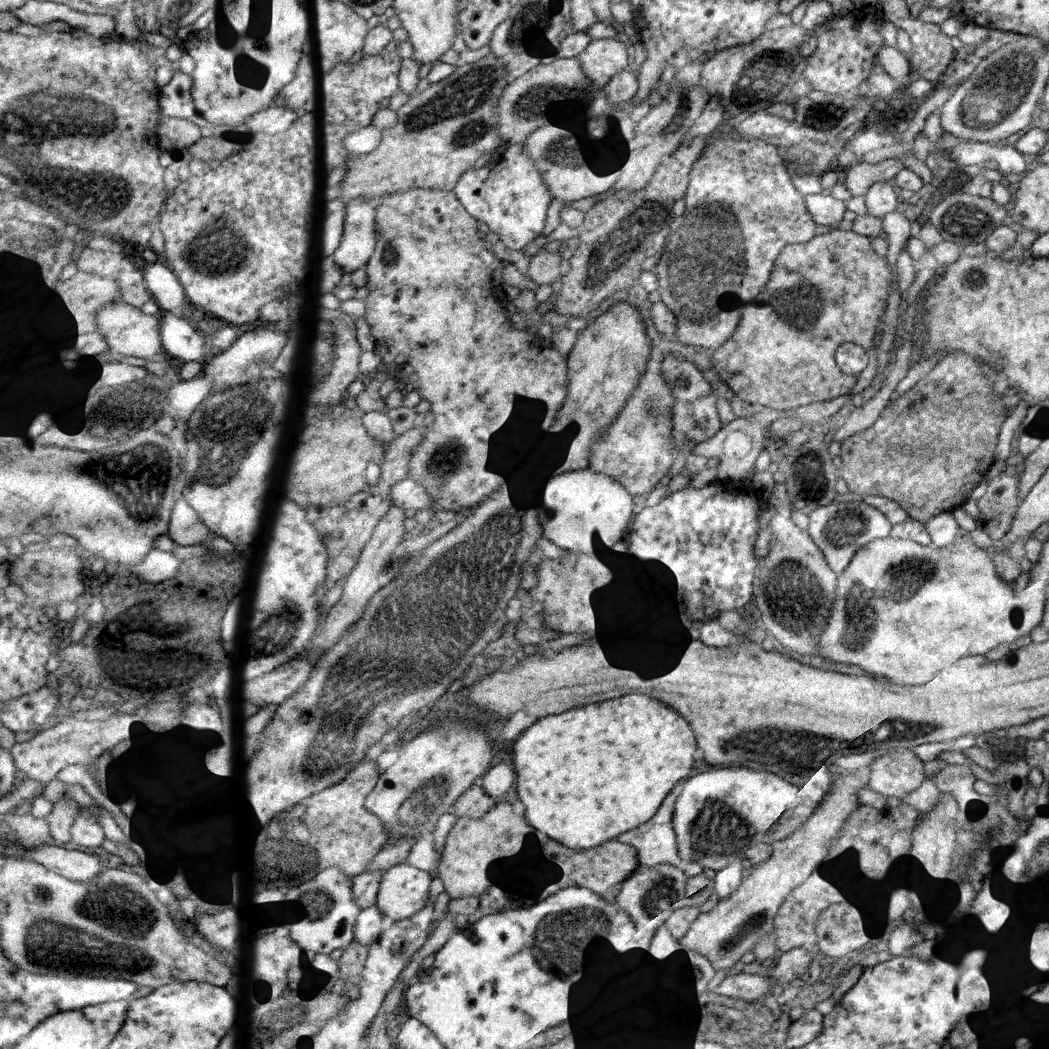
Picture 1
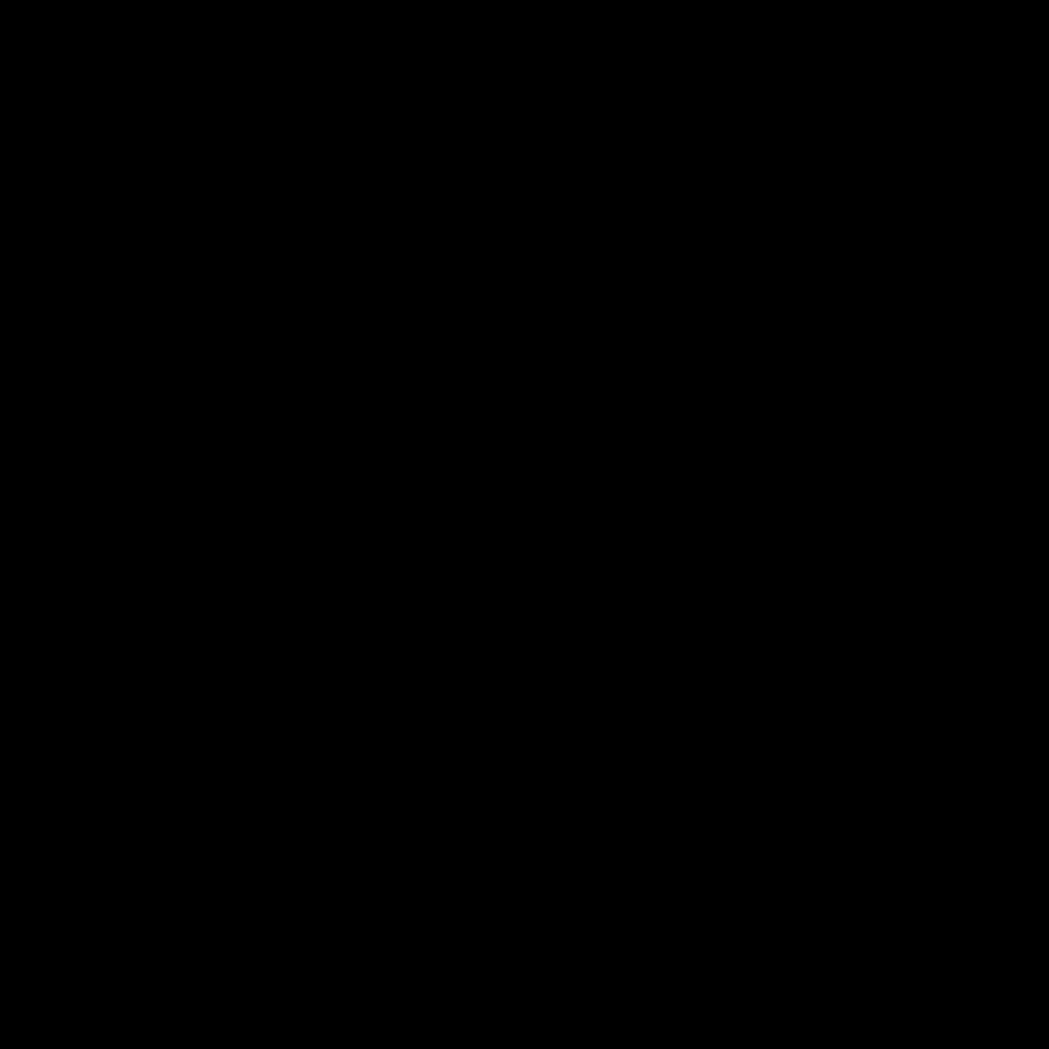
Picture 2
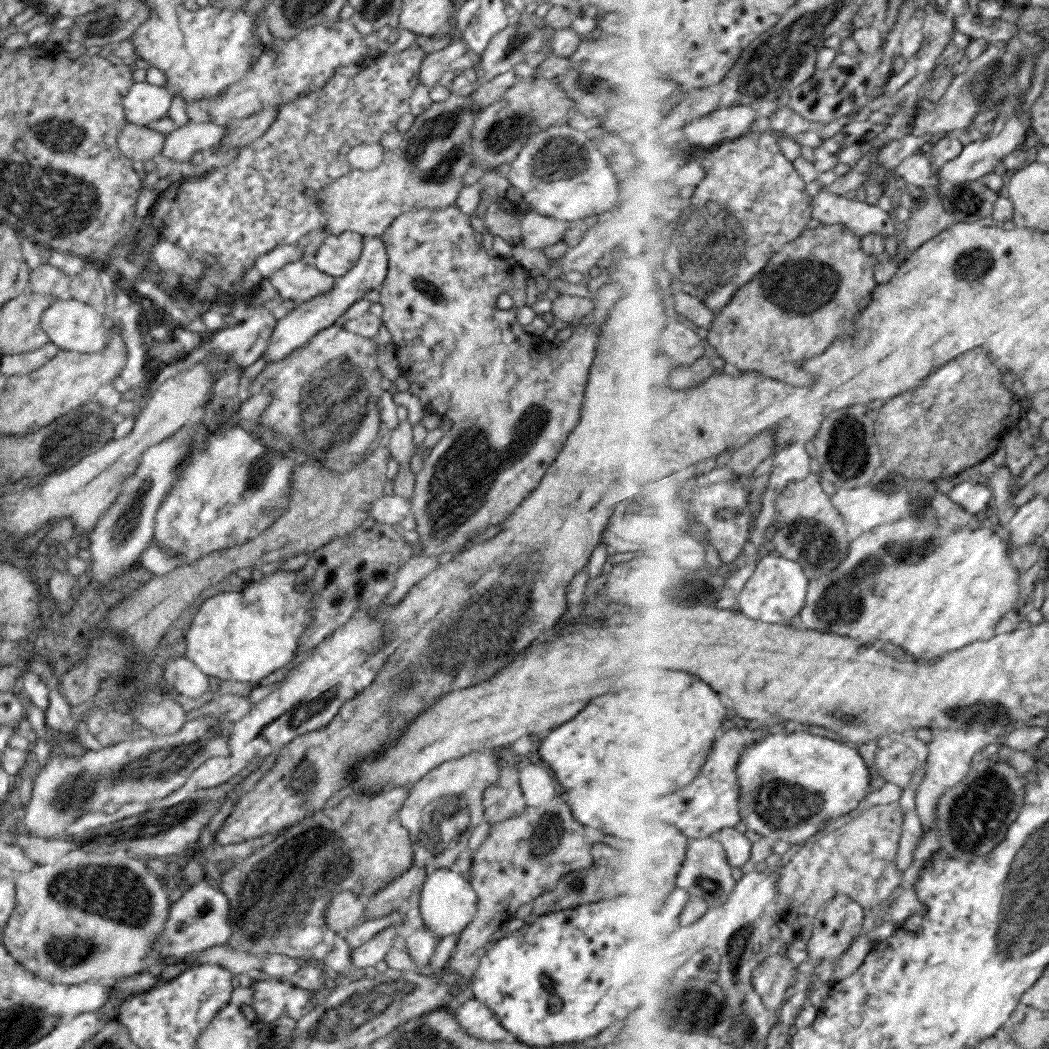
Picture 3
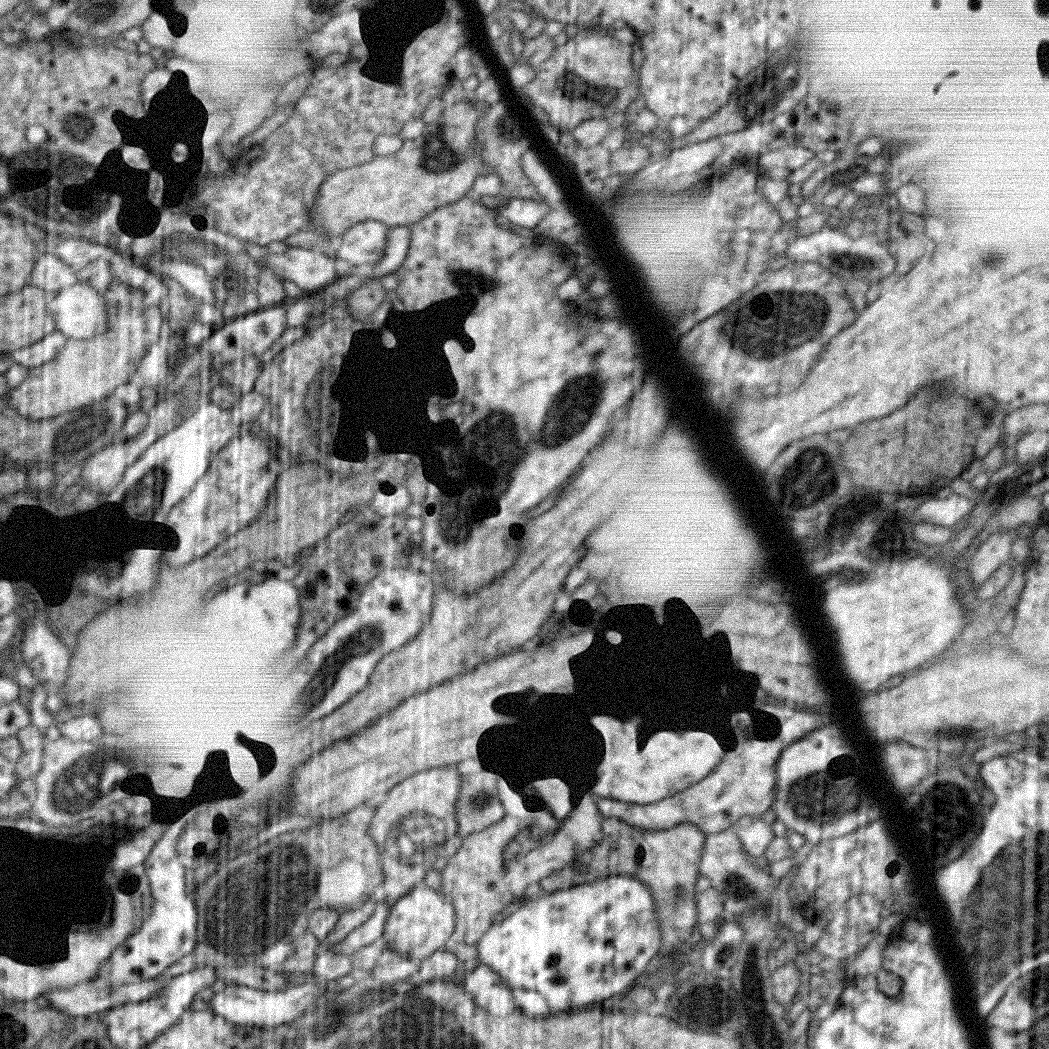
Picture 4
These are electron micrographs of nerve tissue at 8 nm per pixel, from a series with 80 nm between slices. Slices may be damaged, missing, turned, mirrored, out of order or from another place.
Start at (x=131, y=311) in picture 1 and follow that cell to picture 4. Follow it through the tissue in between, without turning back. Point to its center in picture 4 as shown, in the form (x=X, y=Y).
(x=82, y=314)

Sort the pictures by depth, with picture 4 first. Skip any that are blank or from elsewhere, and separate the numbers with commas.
4, 3, 1

